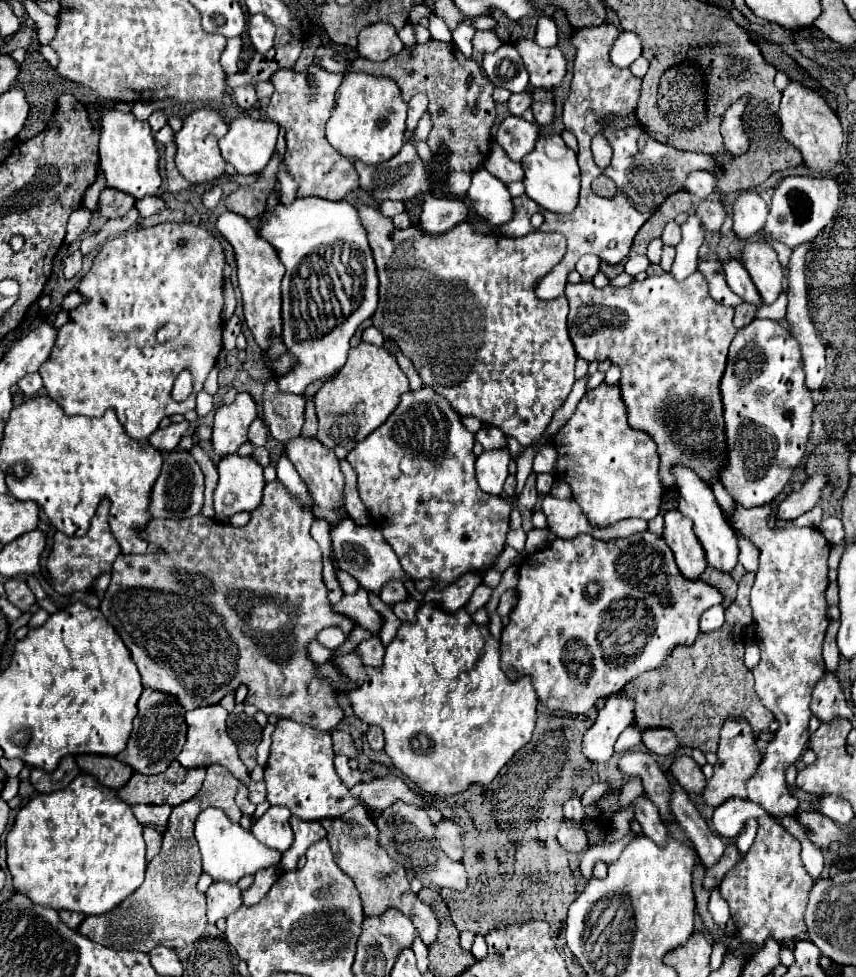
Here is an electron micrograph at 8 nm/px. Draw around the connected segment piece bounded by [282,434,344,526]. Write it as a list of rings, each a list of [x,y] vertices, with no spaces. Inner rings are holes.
[[[304,434],[296,436],[294,440],[288,440],[288,442],[282,442],[282,454],[286,454],[286,458],[294,464],[294,468],[298,470],[300,478],[308,484],[308,490],[312,494],[312,500],[314,504],[318,506],[318,512],[316,512],[316,518],[324,518],[330,522],[330,526],[338,524],[340,518],[332,512],[334,508],[340,508],[342,502],[340,502],[340,496],[342,496],[342,486],[344,486],[344,476],[340,472],[340,466],[338,466],[338,458],[334,456],[334,452],[330,448],[326,448],[324,444],[320,444],[318,440],[314,438],[306,438]]]

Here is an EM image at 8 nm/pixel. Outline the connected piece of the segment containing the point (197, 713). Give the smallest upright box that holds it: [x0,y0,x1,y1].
[178,704,264,804]

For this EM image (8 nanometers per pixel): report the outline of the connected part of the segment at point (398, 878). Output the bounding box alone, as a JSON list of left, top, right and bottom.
[320,806,438,946]

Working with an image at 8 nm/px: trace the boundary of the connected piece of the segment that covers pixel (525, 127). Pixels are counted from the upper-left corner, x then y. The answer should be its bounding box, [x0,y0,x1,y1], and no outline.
[494,116,538,162]

